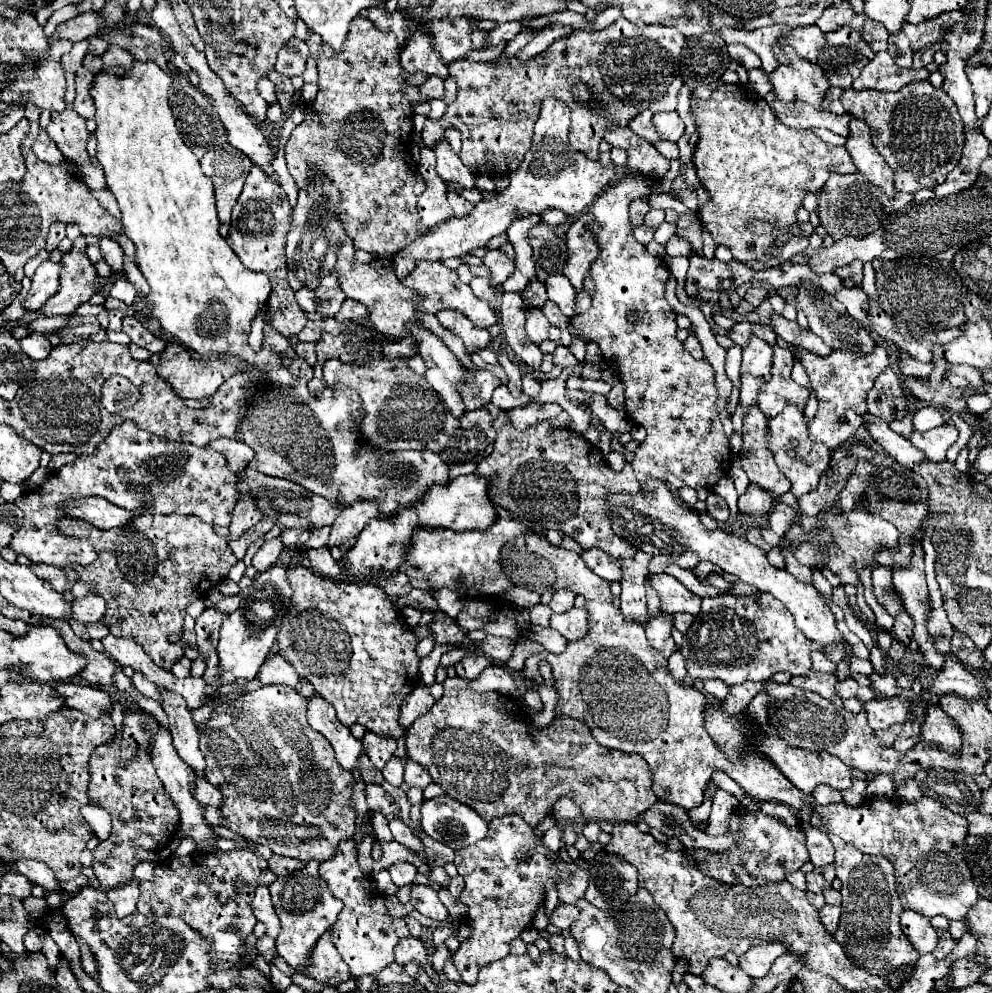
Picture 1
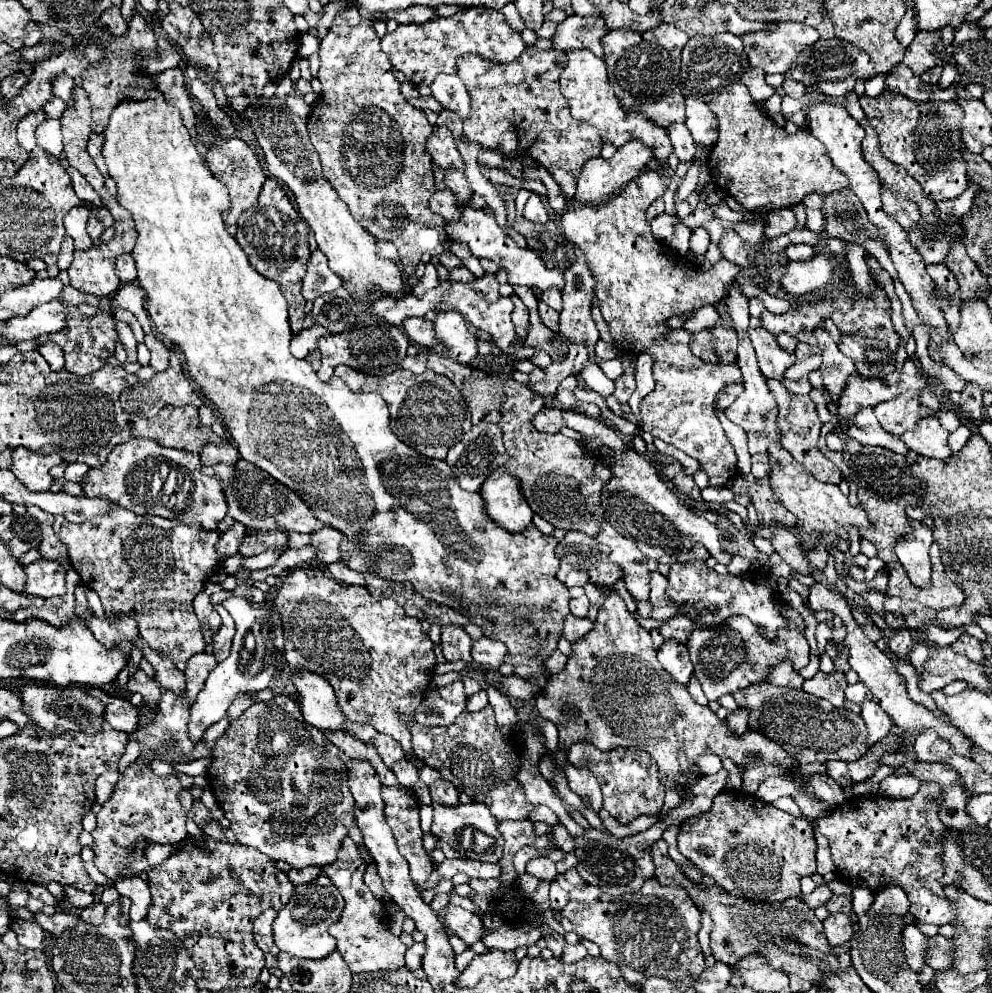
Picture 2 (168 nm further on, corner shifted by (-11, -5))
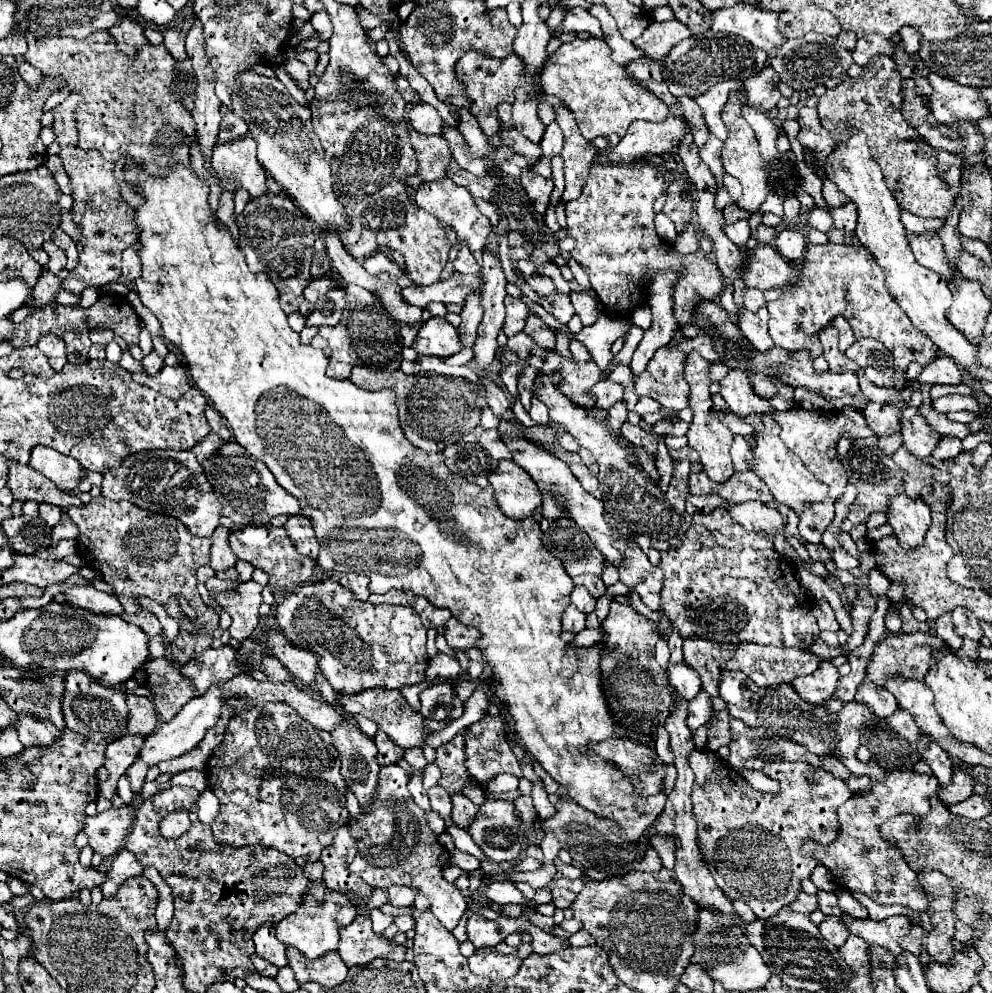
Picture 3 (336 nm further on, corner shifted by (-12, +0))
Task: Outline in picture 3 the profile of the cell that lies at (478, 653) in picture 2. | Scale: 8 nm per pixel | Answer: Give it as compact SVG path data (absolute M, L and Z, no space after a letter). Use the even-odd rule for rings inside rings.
M451 618L447 622L447 644L451 648L461 648L461 650L467 650L471 646L475 646L475 642L481 638L481 632L473 626L465 626L461 624L459 620Z

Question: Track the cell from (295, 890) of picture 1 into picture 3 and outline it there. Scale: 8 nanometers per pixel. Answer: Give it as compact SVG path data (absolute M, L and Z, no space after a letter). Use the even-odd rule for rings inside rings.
M315 880L309 884L309 888L303 892L301 896L301 904L299 908L283 918L275 930L277 930L277 938L287 944L287 946L295 946L305 958L309 960L317 960L321 956L325 956L331 950L337 950L339 944L339 930L349 926L351 920L357 916L355 906L347 900L347 896L329 890L323 886L323 880Z

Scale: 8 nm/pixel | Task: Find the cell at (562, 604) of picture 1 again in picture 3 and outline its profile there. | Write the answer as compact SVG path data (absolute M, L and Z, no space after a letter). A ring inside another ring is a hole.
M575 586L575 590L571 592L571 602L577 606L577 610L589 614L595 610L595 598L589 594L589 590L585 586Z

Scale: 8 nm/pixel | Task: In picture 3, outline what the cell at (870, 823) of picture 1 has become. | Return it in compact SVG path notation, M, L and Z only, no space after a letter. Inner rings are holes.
M889 770L887 780L873 782L871 792L851 796L839 810L839 830L837 838L823 848L813 848L807 844L803 854L815 854L815 858L833 874L835 882L849 888L861 890L877 904L901 904L909 906L911 910L925 912L929 906L929 896L921 888L917 874L909 868L907 860L901 856L899 848L883 838L879 830L885 820L897 814L911 814L917 822L927 816L929 812L929 798L937 792L939 780L935 774L915 774L909 770Z

